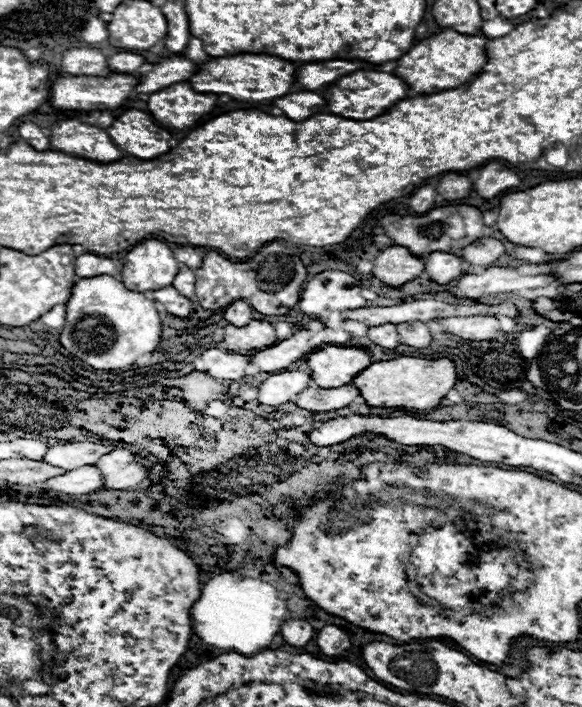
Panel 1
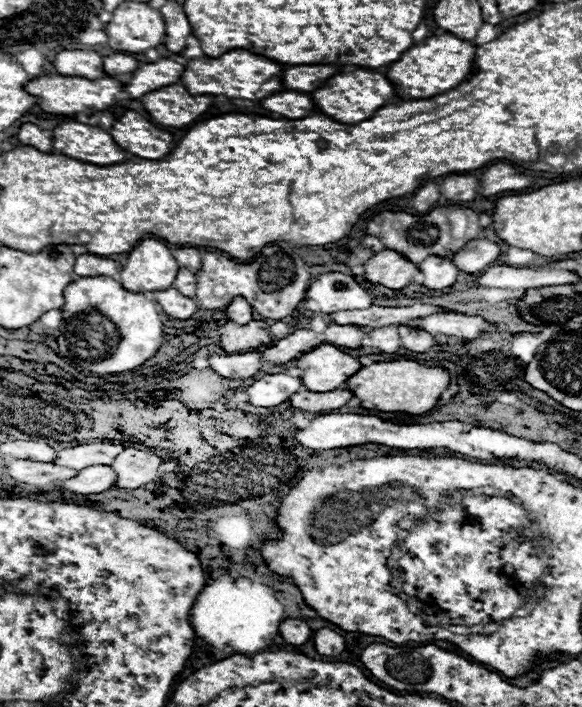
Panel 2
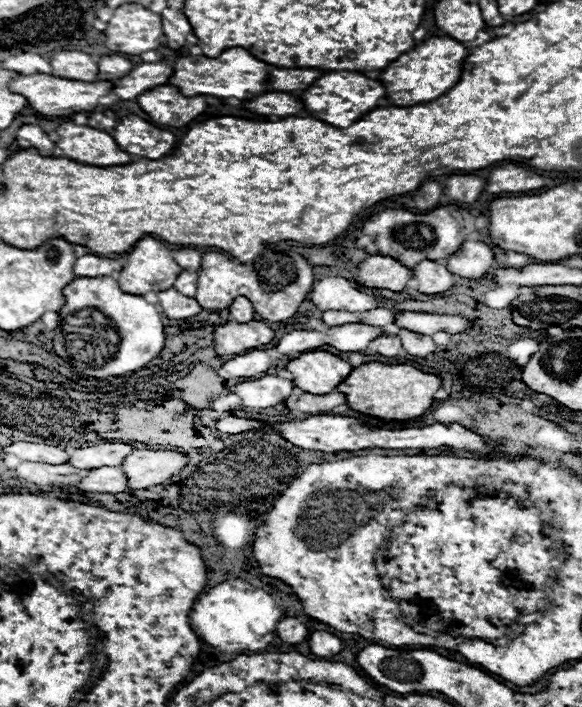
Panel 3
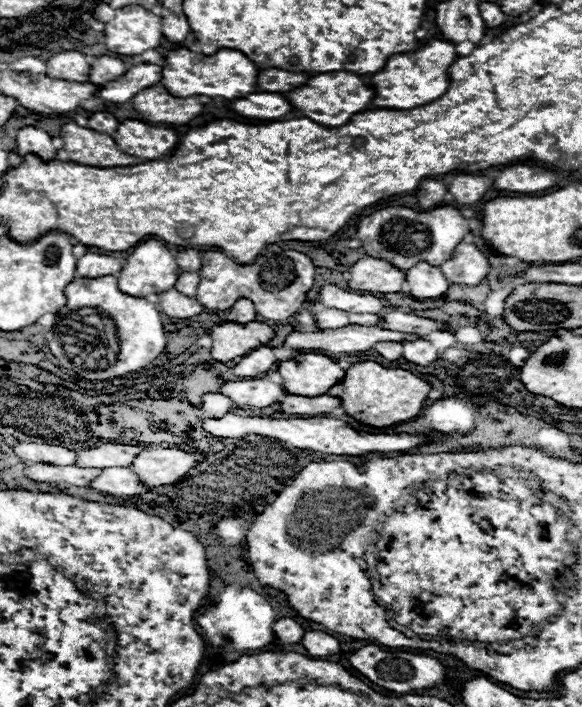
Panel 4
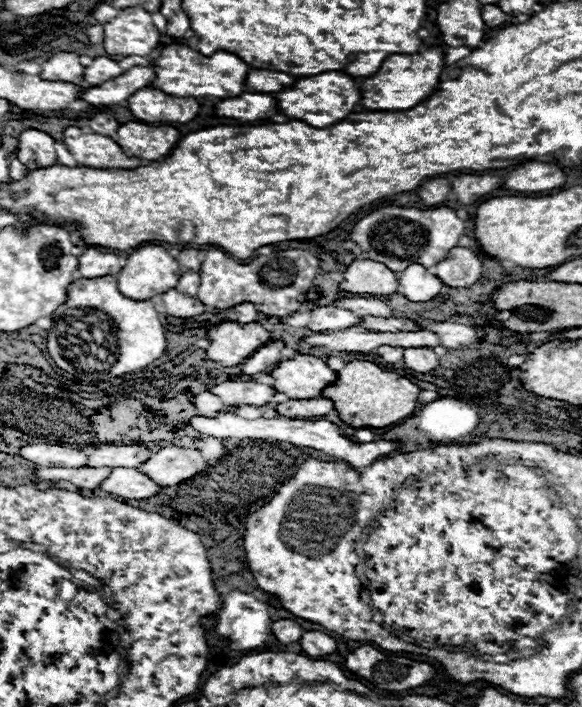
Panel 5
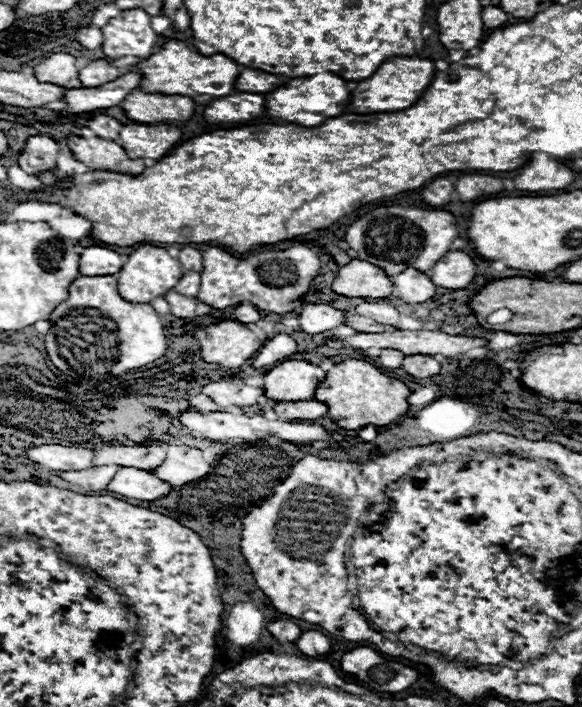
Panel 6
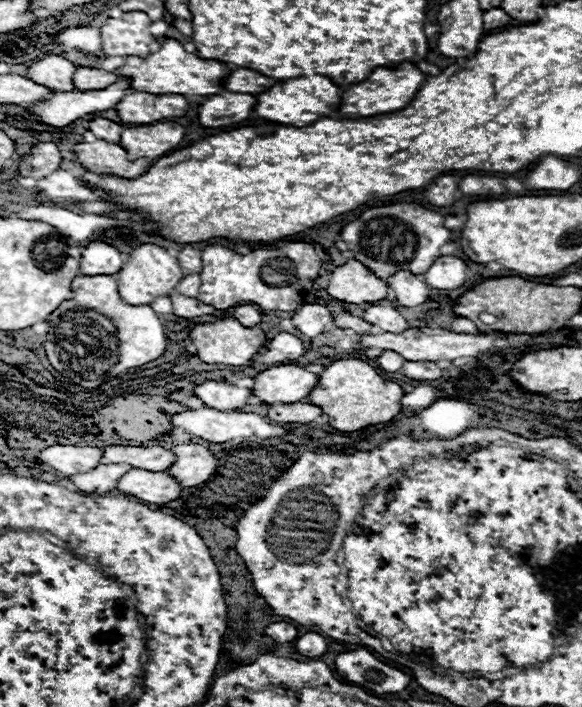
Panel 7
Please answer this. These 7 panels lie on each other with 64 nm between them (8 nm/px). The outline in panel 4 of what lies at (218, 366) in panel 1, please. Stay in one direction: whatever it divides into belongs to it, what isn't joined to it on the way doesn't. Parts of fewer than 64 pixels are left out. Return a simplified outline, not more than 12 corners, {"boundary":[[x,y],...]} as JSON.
{"boundary":[[260,346],[232,368],[234,376],[256,378],[276,364],[274,348]]}

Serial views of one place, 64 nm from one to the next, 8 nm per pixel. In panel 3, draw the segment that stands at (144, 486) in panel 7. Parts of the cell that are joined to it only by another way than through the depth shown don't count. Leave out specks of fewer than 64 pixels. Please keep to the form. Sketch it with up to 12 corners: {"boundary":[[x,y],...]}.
{"boundary":[[102,466],[80,484],[84,492],[130,492],[122,468]]}

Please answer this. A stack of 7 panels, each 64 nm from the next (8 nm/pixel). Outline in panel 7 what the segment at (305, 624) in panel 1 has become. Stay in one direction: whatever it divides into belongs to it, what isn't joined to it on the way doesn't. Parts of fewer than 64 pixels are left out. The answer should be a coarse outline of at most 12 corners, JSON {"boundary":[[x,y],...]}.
{"boundary":[[274,622],[266,636],[284,644],[298,638],[296,626]]}

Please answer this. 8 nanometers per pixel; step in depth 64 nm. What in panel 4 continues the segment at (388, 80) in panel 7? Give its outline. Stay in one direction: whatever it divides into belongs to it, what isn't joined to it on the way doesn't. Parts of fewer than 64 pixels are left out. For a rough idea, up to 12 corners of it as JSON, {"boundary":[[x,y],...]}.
{"boundary":[[454,44],[396,54],[368,78],[374,108],[442,96]]}

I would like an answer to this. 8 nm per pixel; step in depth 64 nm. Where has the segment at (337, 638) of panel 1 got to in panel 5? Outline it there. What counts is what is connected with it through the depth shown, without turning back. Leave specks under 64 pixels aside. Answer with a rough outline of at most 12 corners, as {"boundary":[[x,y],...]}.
{"boundary":[[304,632],[298,644],[308,656],[336,650],[324,632]]}

